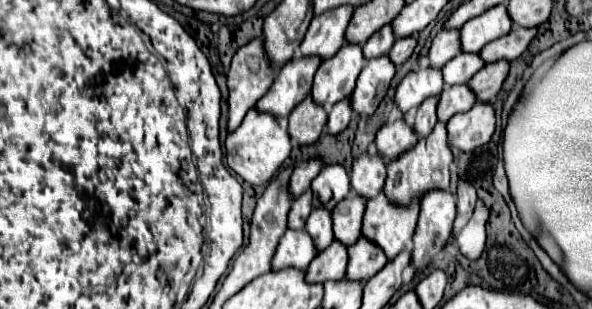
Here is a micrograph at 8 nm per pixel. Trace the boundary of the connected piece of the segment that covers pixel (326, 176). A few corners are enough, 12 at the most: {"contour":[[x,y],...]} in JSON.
{"contour":[[325,165],[311,181],[313,199],[333,209],[351,191],[343,165]]}

